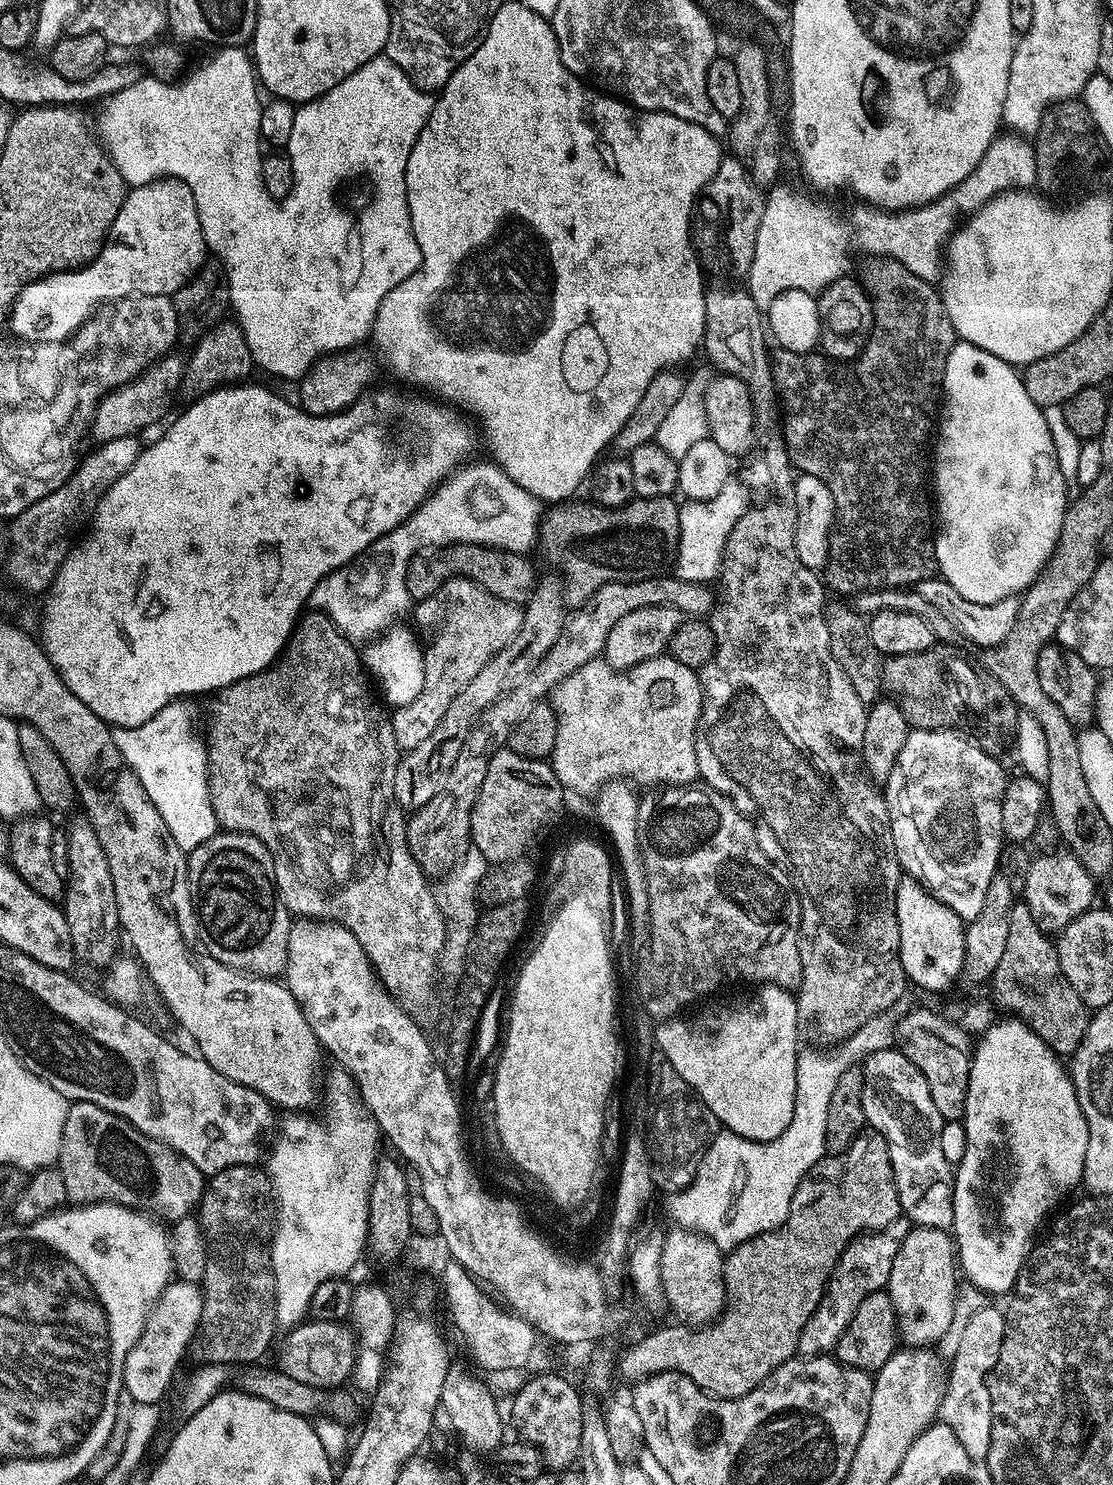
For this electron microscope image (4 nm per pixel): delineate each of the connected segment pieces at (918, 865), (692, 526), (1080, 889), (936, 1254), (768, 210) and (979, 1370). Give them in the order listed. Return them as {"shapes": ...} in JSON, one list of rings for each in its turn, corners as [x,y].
{"shapes":[[[[921,728],[909,731],[896,767],[886,781],[892,845],[900,859],[901,869],[919,880],[934,898],[950,906],[950,910],[965,922],[978,918],[986,889],[998,875],[1000,849],[1006,843],[1002,830],[1002,794],[1006,775],[1000,763],[997,757],[986,754],[959,732],[931,732]]],[[[730,481],[714,498],[709,500],[688,500],[680,504],[680,545],[676,551],[674,561],[675,575],[682,580],[689,580],[695,584],[712,582],[719,577],[720,563],[724,557],[724,547],[730,538],[730,530],[742,518],[748,509],[748,492]]],[[[1071,854],[1064,856],[1036,856],[1026,874],[1026,886],[1022,893],[1022,903],[1030,906],[1034,922],[1044,932],[1059,934],[1074,918],[1078,918],[1093,907],[1096,884],[1085,865],[1080,864]]],[[[913,1226],[902,1238],[894,1266],[890,1266],[887,1293],[894,1306],[896,1331],[901,1345],[932,1348],[952,1328],[956,1316],[958,1253],[953,1237],[943,1228]]],[[[780,184],[777,188],[772,188],[766,192],[764,201],[764,213],[762,214],[762,226],[758,226],[758,242],[754,242],[754,262],[750,266],[750,270],[746,274],[746,291],[752,295],[754,302],[761,306],[767,306],[776,295],[782,294],[786,290],[804,290],[813,294],[819,294],[824,291],[826,286],[830,286],[834,281],[839,280],[845,275],[848,264],[848,228],[831,212],[828,208],[823,208],[820,204],[815,204],[812,200],[807,200],[800,192],[795,192],[792,188],[787,188],[786,185]]],[[[980,1308],[964,1324],[956,1353],[946,1372],[944,1397],[940,1403],[939,1419],[950,1430],[954,1430],[956,1440],[962,1442],[962,1450],[970,1458],[981,1462],[988,1459],[990,1446],[990,1426],[992,1425],[992,1403],[988,1393],[988,1375],[998,1362],[998,1350],[1002,1350],[1004,1337],[1004,1312],[996,1308]]]]}

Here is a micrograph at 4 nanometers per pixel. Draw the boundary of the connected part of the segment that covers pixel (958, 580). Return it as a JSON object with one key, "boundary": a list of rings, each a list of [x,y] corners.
{"boundary":[[[957,342],[950,350],[950,358],[946,358],[942,385],[942,415],[938,420],[938,435],[934,440],[934,512],[938,517],[938,531],[935,533],[934,543],[939,575],[950,586],[954,586],[958,594],[962,594],[967,602],[990,604],[1023,593],[1025,588],[1031,586],[1040,577],[1041,572],[1048,565],[1048,560],[1055,553],[1056,543],[1064,525],[1064,515],[1067,514],[1070,503],[1067,483],[1069,484],[1069,481],[1060,468],[1044,413],[1030,398],[1030,394],[1026,394],[1021,373],[1002,358],[978,346]]]}

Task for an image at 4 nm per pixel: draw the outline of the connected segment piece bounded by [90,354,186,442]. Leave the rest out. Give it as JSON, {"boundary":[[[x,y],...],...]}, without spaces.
{"boundary":[[[169,354],[158,360],[148,371],[141,373],[131,383],[109,392],[96,408],[90,429],[91,435],[93,437],[96,435],[97,441],[103,442],[143,433],[143,428],[148,428],[155,420],[163,418],[164,407],[167,406],[172,391],[175,388],[177,391],[181,387],[185,367],[183,359],[179,360],[176,354]]]}

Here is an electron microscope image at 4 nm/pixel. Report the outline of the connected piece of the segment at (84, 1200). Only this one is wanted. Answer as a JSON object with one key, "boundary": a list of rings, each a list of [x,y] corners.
{"boundary":[[[81,1100],[68,1105],[58,1167],[73,1205],[120,1204],[167,1222],[191,1217],[206,1187],[205,1176],[190,1158],[142,1134],[126,1118]]]}

